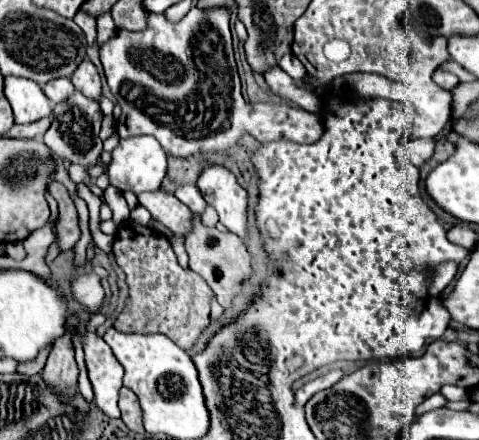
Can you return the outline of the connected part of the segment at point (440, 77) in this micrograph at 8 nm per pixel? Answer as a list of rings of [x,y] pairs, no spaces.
[[[438,68],[438,70],[434,72],[434,82],[436,82],[436,84],[440,84],[442,88],[446,88],[446,90],[452,90],[460,80],[458,80],[454,74],[444,72],[444,70],[440,70],[440,68]]]

